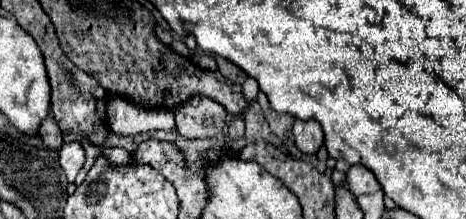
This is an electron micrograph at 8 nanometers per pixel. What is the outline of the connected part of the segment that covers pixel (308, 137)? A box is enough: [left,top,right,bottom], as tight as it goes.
[294,119,324,155]

